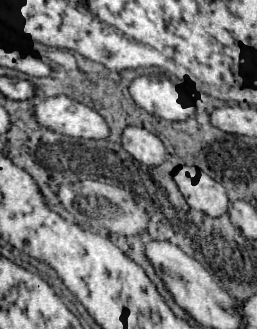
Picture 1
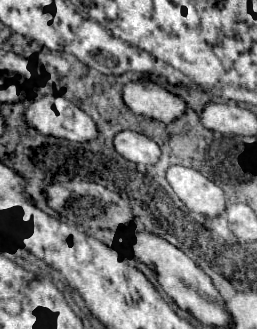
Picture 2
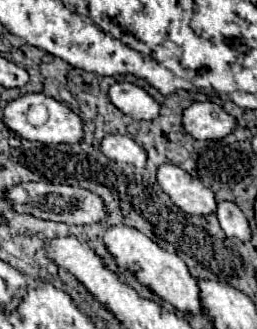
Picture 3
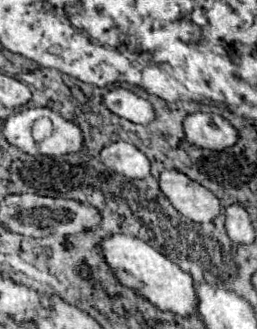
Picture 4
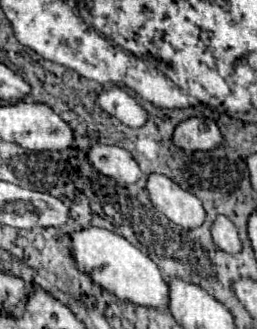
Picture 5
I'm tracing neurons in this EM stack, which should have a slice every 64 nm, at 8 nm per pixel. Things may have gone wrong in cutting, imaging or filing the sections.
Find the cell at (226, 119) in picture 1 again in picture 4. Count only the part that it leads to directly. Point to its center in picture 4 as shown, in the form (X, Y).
(207, 131)

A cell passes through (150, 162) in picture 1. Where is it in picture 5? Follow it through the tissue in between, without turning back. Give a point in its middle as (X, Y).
(115, 162)

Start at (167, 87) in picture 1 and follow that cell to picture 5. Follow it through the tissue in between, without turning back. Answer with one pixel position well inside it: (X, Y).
(116, 101)

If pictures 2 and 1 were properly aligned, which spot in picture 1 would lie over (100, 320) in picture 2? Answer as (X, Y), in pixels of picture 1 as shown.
(96, 318)

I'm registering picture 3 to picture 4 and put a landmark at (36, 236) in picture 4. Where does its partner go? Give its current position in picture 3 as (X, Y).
(28, 222)

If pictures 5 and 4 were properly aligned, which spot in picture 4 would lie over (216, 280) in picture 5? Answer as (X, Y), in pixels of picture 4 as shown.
(226, 274)

